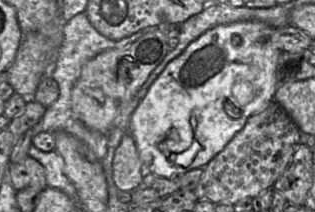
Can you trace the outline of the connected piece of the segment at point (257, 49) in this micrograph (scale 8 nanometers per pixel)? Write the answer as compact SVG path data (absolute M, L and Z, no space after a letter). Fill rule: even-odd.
M243 21L215 26L191 42L179 56L174 58L166 66L162 73L160 73L160 75L149 87L146 95L143 97L143 99L141 99L135 108L129 121L129 130L135 140L139 158L145 171L154 173L164 178L173 178L180 177L192 169L206 167L206 165L225 148L225 146L233 139L233 137L245 127L247 120L252 115L261 112L271 102L274 101L274 96L279 86L276 77L277 63L282 51L272 43L273 29L275 28L261 21ZM235 36L240 37L241 41L239 44L234 44L233 39ZM240 80L251 82L255 88L254 99L249 104L241 106L241 112L235 105L229 103L229 101L231 101L229 96L232 96L232 86L235 82Z

